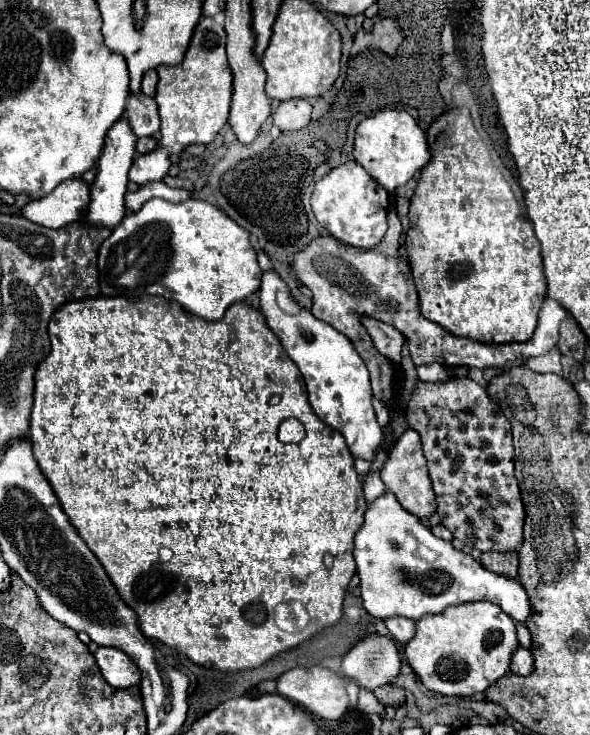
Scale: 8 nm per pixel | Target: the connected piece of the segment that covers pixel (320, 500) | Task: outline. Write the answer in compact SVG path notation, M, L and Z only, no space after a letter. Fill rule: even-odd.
M94 296L94 298L88 298L88 300L74 300L70 304L62 304L62 308L58 308L58 312L54 312L52 320L50 320L50 326L48 326L48 334L50 334L50 342L52 342L52 350L50 354L46 356L44 362L40 362L40 366L36 368L36 390L34 390L34 406L32 406L32 416L30 416L30 440L32 440L32 448L34 448L34 456L40 464L40 470L44 472L44 476L48 478L54 494L58 496L58 502L60 506L64 508L66 516L70 518L72 526L76 528L76 532L80 534L80 538L88 544L88 548L96 554L96 558L100 560L100 564L104 566L106 574L110 576L112 584L116 586L120 598L138 614L138 628L142 630L142 634L146 638L156 638L160 642L164 642L166 646L170 648L176 648L178 652L186 654L192 662L196 664L202 664L202 666L216 666L218 670L230 670L230 672L236 672L236 670L246 670L246 668L258 668L262 666L266 660L270 660L272 656L284 652L284 650L290 650L294 646L298 646L300 642L308 640L310 636L318 634L320 630L336 624L342 616L342 602L344 602L344 594L348 590L348 584L356 572L356 564L354 564L354 534L360 530L360 526L364 524L364 512L366 512L366 502L364 502L364 494L362 494L362 484L358 480L356 484L356 470L354 470L354 458L344 442L344 436L340 436L338 430L332 430L330 426L326 426L316 414L314 410L310 408L308 404L308 392L306 392L306 384L304 384L304 378L298 370L298 366L288 358L288 354L284 352L280 340L276 338L276 334L266 326L262 314L244 304L244 302L238 302L238 304L232 304L228 310L226 310L226 316L218 322L208 322L208 320L202 320L200 316L194 316L192 312L186 312L186 308L182 308L180 304L174 304L172 300L162 300L160 296L140 296L140 298L124 298L124 296ZM284 418L298 418L304 426L306 426L306 436L302 438L302 442L298 444L282 444L278 440L278 424L284 420ZM162 548L168 548L172 550L172 558L168 562L160 562L160 550ZM288 600L298 600L306 606L308 610L308 616L310 616L310 622L304 630L296 632L296 634L288 634L284 630L280 630L274 622L274 608L282 602L288 602Z

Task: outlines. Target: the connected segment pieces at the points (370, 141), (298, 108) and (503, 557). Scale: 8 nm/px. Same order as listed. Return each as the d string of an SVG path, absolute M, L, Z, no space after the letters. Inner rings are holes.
M382 110L358 124L354 158L392 194L398 186L406 184L418 170L422 170L424 164L430 162L430 150L424 130L420 130L416 120L406 110Z
M300 98L284 100L274 112L274 124L282 132L300 130L310 122L310 114L312 114L312 106L308 100L300 100Z
M484 552L480 562L490 572L512 576L512 578L518 576L518 554L516 552Z

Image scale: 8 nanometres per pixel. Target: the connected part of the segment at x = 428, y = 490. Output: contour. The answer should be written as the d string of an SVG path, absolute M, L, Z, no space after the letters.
M408 428L392 446L388 460L384 464L384 468L380 470L380 478L386 484L386 488L398 498L398 502L414 516L418 518L428 518L430 514L436 512L436 502L434 502L434 490L432 490L432 482L428 476L428 468L426 468L426 458L422 454L422 446L420 446L420 436L418 432L414 432L412 428Z

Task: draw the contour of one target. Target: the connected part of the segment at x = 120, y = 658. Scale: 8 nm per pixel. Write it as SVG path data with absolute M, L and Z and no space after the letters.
M98 648L94 652L96 664L108 684L114 688L130 688L140 682L136 664L118 648Z

